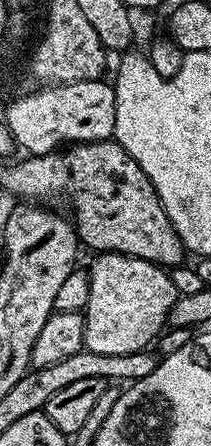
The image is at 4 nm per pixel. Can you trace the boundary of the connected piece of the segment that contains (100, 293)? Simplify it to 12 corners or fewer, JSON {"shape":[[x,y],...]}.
{"shape":[[104,251],[89,266],[83,346],[150,348],[179,300],[156,263]]}

